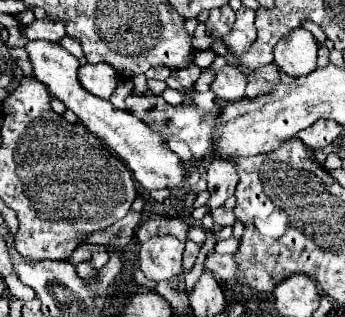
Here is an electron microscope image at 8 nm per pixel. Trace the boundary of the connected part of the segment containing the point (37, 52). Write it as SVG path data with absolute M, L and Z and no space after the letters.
M28 40L28 44L24 46L34 74L36 78L46 84L46 88L50 90L50 94L54 98L58 98L60 102L64 102L64 106L68 110L72 110L78 120L96 136L132 170L134 180L144 186L146 190L152 188L172 188L178 190L184 186L184 172L180 168L180 158L168 148L168 144L158 136L146 124L142 124L140 120L132 118L132 114L128 114L126 110L118 110L114 108L108 100L96 98L94 94L88 94L84 90L84 86L80 86L78 82L78 68L80 62L76 56L72 56L68 50L64 50L58 42L44 42L44 40Z

